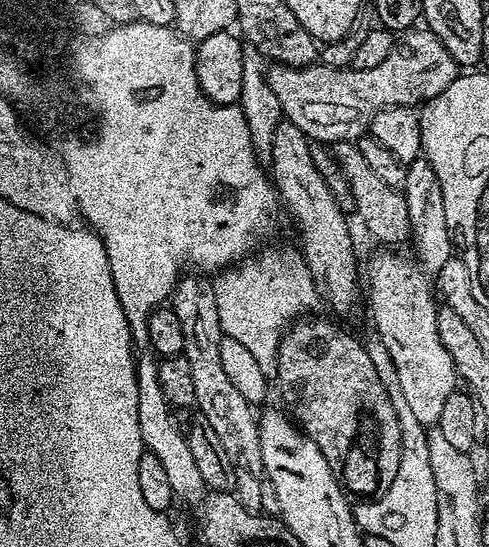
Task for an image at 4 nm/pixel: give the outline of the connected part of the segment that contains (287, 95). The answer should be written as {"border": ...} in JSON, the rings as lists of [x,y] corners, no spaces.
{"border":[[[425,27],[414,28],[402,37],[405,38],[402,41],[400,38],[394,44],[391,55],[387,55],[387,59],[383,59],[379,67],[370,69],[336,69],[320,63],[298,66],[270,64],[267,76],[271,83],[271,91],[275,91],[275,99],[279,99],[281,104],[284,120],[295,123],[295,127],[299,127],[299,131],[303,131],[313,143],[356,142],[358,138],[369,133],[369,125],[375,119],[375,115],[379,115],[379,111],[390,109],[392,105],[417,107],[442,93],[459,75],[459,66],[451,57],[451,51],[447,51],[447,47],[439,38]]]}

